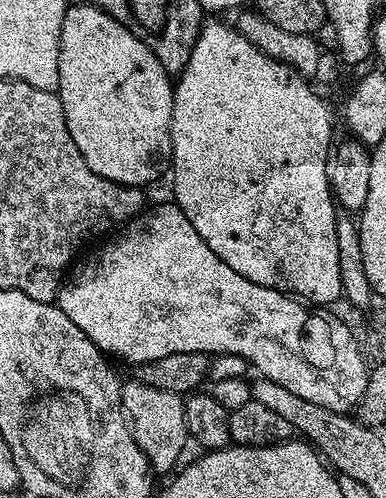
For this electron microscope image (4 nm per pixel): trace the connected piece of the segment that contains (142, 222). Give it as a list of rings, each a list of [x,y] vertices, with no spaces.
[[[168,203],[161,204],[158,208],[150,207],[142,212],[136,220],[129,221],[116,235],[109,238],[114,238],[114,240],[106,239],[104,241],[106,244],[86,262],[85,269],[81,273],[73,271],[68,273],[55,301],[57,307],[63,310],[63,314],[67,314],[67,318],[71,318],[71,322],[75,322],[75,326],[79,326],[79,330],[83,330],[83,334],[87,334],[87,338],[91,338],[91,342],[96,348],[101,349],[110,357],[118,356],[121,360],[130,360],[133,366],[140,366],[143,362],[151,362],[155,358],[167,358],[167,354],[175,354],[176,352],[241,355],[254,369],[258,368],[256,371],[260,375],[266,376],[271,382],[279,382],[279,386],[284,386],[287,390],[299,394],[299,398],[307,398],[307,402],[315,402],[315,406],[327,406],[327,410],[343,413],[356,409],[357,403],[363,398],[363,390],[367,390],[370,369],[365,368],[364,358],[357,353],[357,340],[353,337],[356,336],[354,329],[330,315],[328,311],[310,310],[304,303],[298,302],[294,297],[284,292],[267,286],[259,286],[255,282],[243,278],[243,274],[235,274],[235,270],[231,270],[231,266],[227,266],[227,262],[223,262],[223,258],[219,258],[219,254],[215,254],[215,250],[211,250],[207,246],[207,242],[203,242],[203,238],[199,238],[199,234],[195,234],[195,226],[191,226],[191,222],[187,222],[187,214],[183,214],[183,210],[178,208],[176,203]]]

